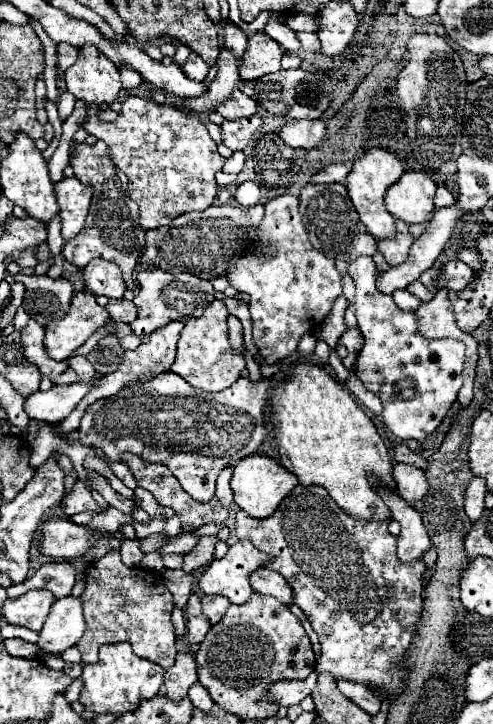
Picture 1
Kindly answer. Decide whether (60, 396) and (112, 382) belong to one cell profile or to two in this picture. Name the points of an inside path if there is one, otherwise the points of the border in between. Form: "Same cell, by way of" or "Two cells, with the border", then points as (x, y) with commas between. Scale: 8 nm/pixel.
Two cells, with the border (52, 426), (59, 423), (60, 420), (66, 419), (71, 414), (71, 411), (77, 407), (80, 400), (96, 383), (95, 379)

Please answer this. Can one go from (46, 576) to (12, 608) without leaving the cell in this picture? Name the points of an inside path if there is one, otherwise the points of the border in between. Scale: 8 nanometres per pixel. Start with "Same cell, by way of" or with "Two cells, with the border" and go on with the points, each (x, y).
Two cells, with the border (8, 598), (17, 599), (17, 597), (24, 595), (25, 593), (27, 593), (27, 591), (30, 590), (47, 590), (50, 591), (56, 598)

